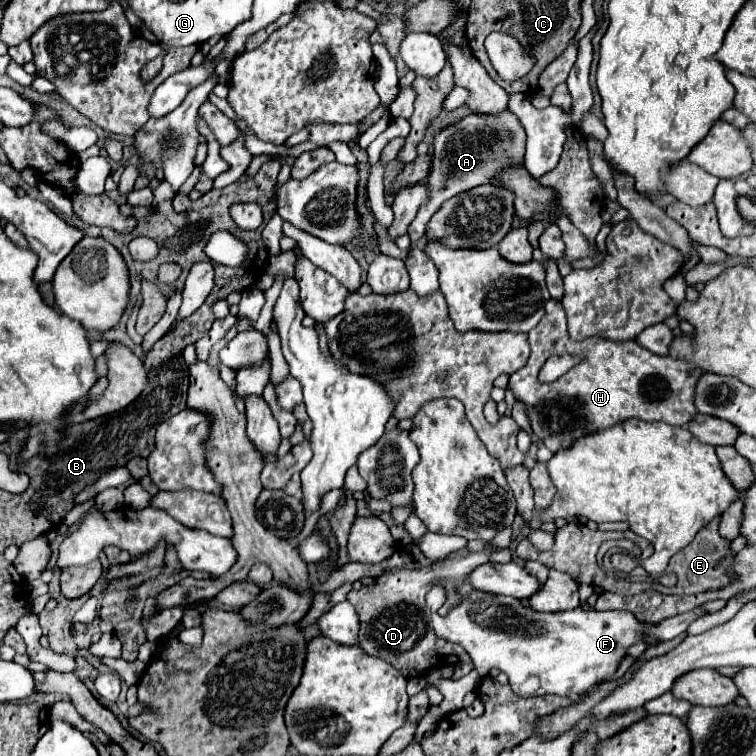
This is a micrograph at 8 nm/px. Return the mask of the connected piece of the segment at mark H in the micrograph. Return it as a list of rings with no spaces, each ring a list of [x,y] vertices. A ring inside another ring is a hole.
[[[550,299],[546,303],[546,315],[528,333],[528,343],[530,343],[530,349],[532,349],[530,359],[522,369],[518,369],[516,373],[510,375],[510,387],[516,395],[516,399],[520,399],[528,407],[528,415],[530,415],[530,423],[532,423],[534,433],[546,443],[546,447],[552,453],[570,445],[572,441],[576,441],[578,437],[582,437],[586,433],[606,429],[606,427],[622,423],[630,417],[636,417],[636,419],[642,419],[642,421],[662,421],[662,423],[668,423],[668,425],[674,425],[674,427],[682,427],[698,413],[694,409],[692,395],[694,395],[694,381],[698,381],[698,377],[702,375],[700,369],[696,369],[694,365],[680,361],[680,359],[654,355],[648,349],[640,347],[632,339],[630,341],[610,341],[606,337],[594,335],[594,337],[588,337],[584,341],[572,341],[568,337],[568,331],[566,331],[564,307],[556,299]],[[552,355],[572,355],[572,357],[580,357],[582,361],[576,363],[566,375],[558,377],[556,381],[540,383],[538,371],[544,365],[544,361]]]

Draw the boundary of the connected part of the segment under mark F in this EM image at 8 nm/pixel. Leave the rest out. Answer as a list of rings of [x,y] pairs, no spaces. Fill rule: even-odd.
[[[436,585],[426,595],[426,605],[432,611],[432,627],[434,627],[434,633],[438,637],[462,645],[466,649],[466,653],[472,657],[474,669],[478,671],[480,677],[486,677],[492,667],[496,667],[502,673],[506,673],[508,679],[510,679],[510,687],[520,697],[534,697],[534,695],[546,695],[546,693],[554,693],[554,695],[582,695],[582,693],[590,691],[592,687],[600,685],[602,681],[612,679],[616,675],[620,663],[624,661],[624,657],[628,653],[628,647],[632,647],[634,643],[644,641],[648,637],[662,639],[662,641],[674,639],[676,635],[684,633],[694,619],[704,615],[702,609],[692,609],[690,613],[682,613],[682,615],[670,617],[666,621],[660,621],[658,625],[650,625],[650,623],[638,621],[630,611],[584,609],[584,603],[586,603],[586,599],[592,593],[594,593],[592,587],[580,585],[580,605],[576,609],[544,613],[544,611],[534,611],[534,609],[526,607],[516,597],[502,597],[502,595],[494,595],[494,593],[472,591],[466,599],[462,599],[456,607],[452,607],[442,617],[438,613],[438,609],[442,607],[446,595],[444,595],[444,589],[440,585]]]

